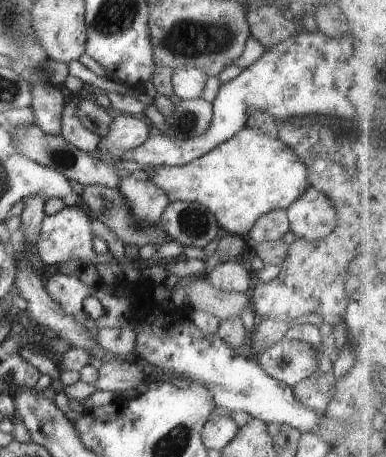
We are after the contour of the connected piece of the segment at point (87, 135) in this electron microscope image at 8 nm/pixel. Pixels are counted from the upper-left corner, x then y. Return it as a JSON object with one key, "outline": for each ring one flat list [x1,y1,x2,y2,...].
{"outline":[[72,94,66,99,62,112,62,139,84,153,93,155,101,138,92,130,86,129,78,117,78,104,82,95]]}

